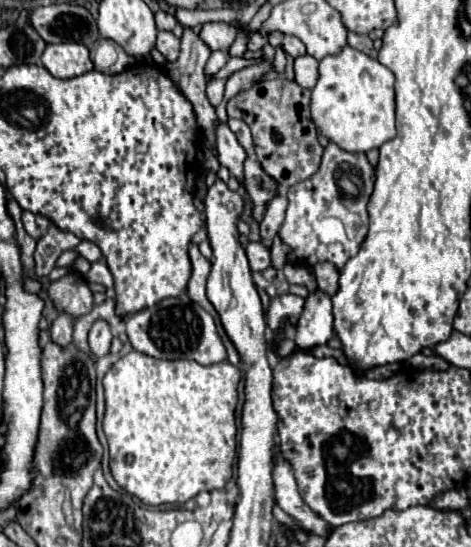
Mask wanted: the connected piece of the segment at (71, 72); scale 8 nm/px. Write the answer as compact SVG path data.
M78 42L48 44L42 56L42 64L56 78L74 78L94 68L88 48Z

